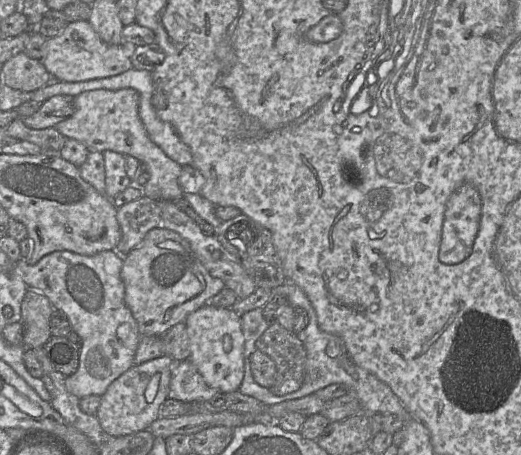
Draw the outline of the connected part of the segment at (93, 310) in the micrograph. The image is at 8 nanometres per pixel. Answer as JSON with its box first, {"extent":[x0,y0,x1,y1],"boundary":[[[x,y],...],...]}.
{"extent":[16,250,141,399],"boundary":[[[60,250],[45,255],[34,265],[23,258],[16,264],[28,287],[43,293],[54,310],[64,312],[72,329],[82,339],[79,368],[65,380],[68,392],[79,399],[90,395],[103,396],[110,384],[134,365],[141,341],[138,324],[125,303],[121,278],[123,256],[116,250],[91,256]]]}

